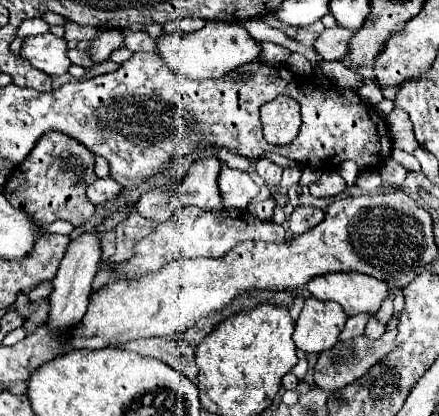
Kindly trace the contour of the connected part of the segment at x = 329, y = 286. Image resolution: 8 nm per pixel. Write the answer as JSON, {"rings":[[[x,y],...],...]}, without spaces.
{"rings":[[[359,272],[317,276],[307,284],[307,290],[317,300],[333,300],[341,304],[347,316],[375,314],[381,302],[389,296],[389,288],[383,280]]]}

